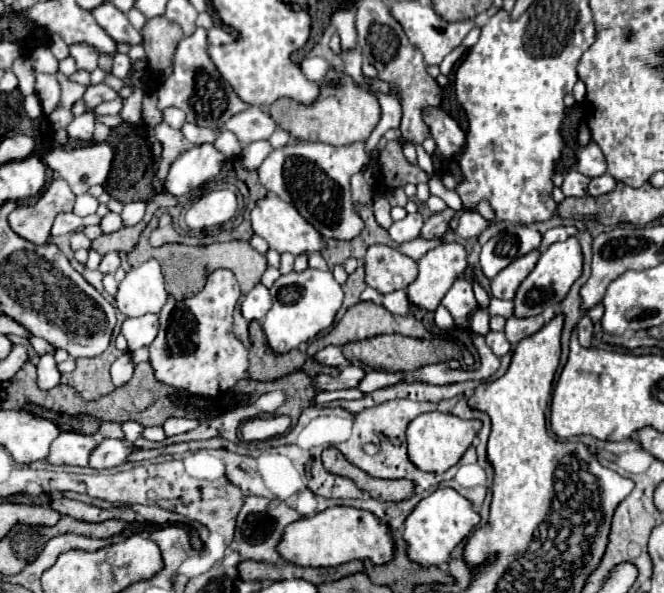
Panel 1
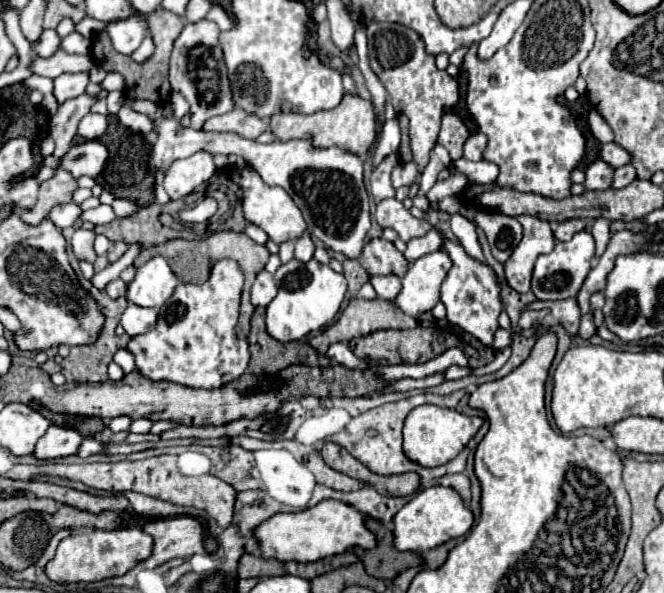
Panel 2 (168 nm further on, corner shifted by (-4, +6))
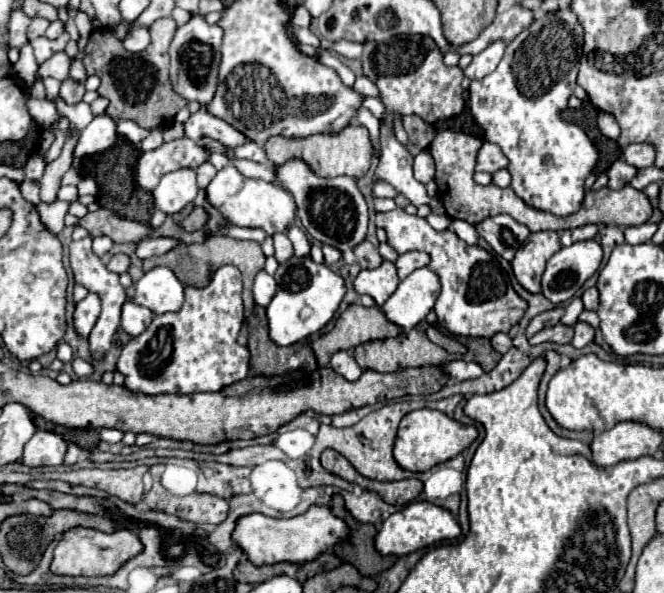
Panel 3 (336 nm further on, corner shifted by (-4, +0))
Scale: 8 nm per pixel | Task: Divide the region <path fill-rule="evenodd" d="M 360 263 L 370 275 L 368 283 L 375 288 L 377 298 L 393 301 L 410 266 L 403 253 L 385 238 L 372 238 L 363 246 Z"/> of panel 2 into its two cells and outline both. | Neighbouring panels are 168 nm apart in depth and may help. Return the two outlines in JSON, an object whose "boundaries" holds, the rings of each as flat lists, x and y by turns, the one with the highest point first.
{"boundaries":[[[372,238,366,242,360,263,370,276,394,274,399,278,405,275,410,266,403,253,395,248,393,242,386,241,385,238]],[[394,274,371,275,368,283,375,288,377,298,393,301,401,291,402,278]]]}

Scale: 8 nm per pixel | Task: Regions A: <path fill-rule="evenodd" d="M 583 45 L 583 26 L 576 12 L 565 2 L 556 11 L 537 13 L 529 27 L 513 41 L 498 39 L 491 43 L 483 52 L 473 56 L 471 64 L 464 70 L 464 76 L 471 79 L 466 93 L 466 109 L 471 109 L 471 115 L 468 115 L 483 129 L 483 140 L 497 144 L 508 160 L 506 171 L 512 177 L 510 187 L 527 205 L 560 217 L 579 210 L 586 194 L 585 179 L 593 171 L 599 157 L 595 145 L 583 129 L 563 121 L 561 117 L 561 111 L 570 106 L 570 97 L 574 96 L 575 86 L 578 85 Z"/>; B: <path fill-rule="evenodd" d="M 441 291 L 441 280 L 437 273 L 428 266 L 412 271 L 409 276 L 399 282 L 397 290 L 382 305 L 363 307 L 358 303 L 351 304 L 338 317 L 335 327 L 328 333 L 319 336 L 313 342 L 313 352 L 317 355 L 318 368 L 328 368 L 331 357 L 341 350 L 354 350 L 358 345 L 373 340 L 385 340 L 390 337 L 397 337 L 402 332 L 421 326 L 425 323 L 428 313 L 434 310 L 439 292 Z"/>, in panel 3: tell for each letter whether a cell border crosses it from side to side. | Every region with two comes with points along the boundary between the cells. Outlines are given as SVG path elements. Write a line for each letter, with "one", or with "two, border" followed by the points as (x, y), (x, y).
A: two, border (508, 42), (496, 66), (481, 78), (473, 78), (471, 80)
B: two, border (382, 308), (382, 312), (404, 331)

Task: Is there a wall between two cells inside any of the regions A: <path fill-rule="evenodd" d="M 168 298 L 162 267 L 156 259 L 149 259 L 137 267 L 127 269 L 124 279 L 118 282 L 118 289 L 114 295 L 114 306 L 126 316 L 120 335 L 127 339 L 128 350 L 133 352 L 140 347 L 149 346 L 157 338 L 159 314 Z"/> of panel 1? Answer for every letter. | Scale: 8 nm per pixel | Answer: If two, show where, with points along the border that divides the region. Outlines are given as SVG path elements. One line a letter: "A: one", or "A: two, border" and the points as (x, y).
A: two, border (158, 315), (149, 312), (126, 318)

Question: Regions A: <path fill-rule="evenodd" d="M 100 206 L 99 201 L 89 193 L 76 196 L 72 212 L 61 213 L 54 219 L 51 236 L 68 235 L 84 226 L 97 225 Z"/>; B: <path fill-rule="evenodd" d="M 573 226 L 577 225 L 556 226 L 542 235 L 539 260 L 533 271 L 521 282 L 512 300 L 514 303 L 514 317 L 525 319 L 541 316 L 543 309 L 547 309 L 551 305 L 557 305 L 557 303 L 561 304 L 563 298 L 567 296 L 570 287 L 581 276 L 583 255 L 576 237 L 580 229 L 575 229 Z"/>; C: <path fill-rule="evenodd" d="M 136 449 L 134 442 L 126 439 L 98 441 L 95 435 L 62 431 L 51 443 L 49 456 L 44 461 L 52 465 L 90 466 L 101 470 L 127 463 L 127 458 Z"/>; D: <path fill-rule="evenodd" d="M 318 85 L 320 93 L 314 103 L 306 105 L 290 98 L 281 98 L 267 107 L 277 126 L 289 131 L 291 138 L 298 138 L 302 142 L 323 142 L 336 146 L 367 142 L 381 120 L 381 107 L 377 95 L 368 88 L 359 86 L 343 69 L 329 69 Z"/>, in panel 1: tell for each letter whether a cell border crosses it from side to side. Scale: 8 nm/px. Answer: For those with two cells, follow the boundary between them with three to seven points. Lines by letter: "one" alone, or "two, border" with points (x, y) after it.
A: two, border (72, 211), (81, 217), (96, 213)
B: two, border (575, 236), (569, 236), (565, 240), (553, 242), (540, 252)
C: two, border (99, 441), (90, 452), (88, 458), (89, 465)
D: one

